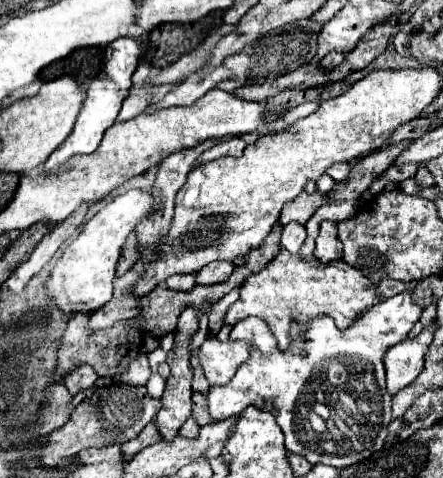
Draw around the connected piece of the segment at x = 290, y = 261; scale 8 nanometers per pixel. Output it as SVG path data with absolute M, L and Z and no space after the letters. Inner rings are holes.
M306 241L306 247L298 255L290 255L286 249L280 249L280 253L260 273L250 275L242 285L240 299L228 309L224 319L228 325L234 325L252 315L260 317L276 335L278 347L286 351L286 347L290 347L290 321L296 321L302 329L306 329L314 317L328 315L336 321L338 329L348 329L364 311L381 302L378 295L378 285L370 283L360 269L344 261L322 265L310 253Z

